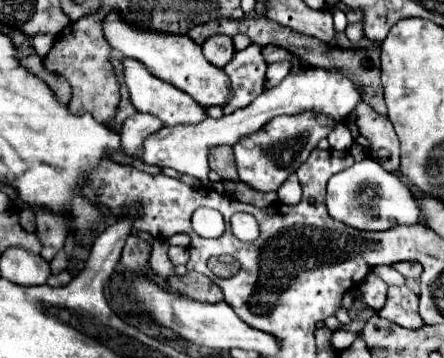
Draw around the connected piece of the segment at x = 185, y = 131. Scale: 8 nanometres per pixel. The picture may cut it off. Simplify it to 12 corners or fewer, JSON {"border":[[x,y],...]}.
{"border":[[319,67],[201,125],[159,129],[139,161],[209,185],[211,147],[235,145],[279,115],[345,121],[363,95]]}

